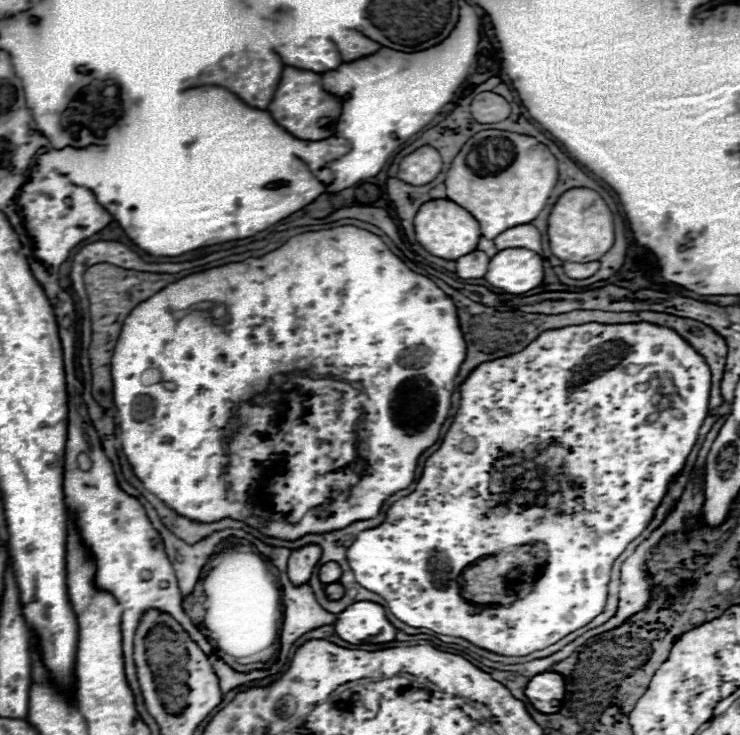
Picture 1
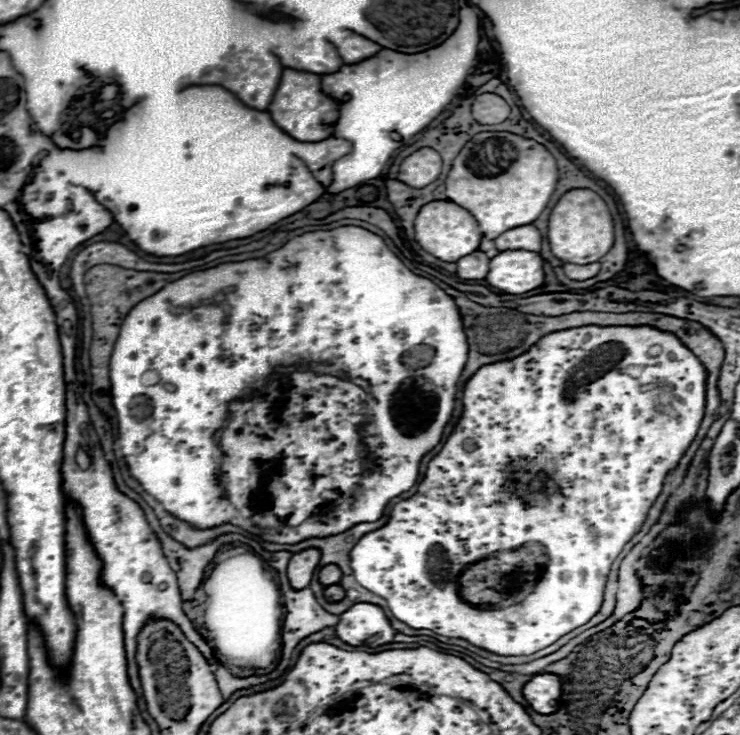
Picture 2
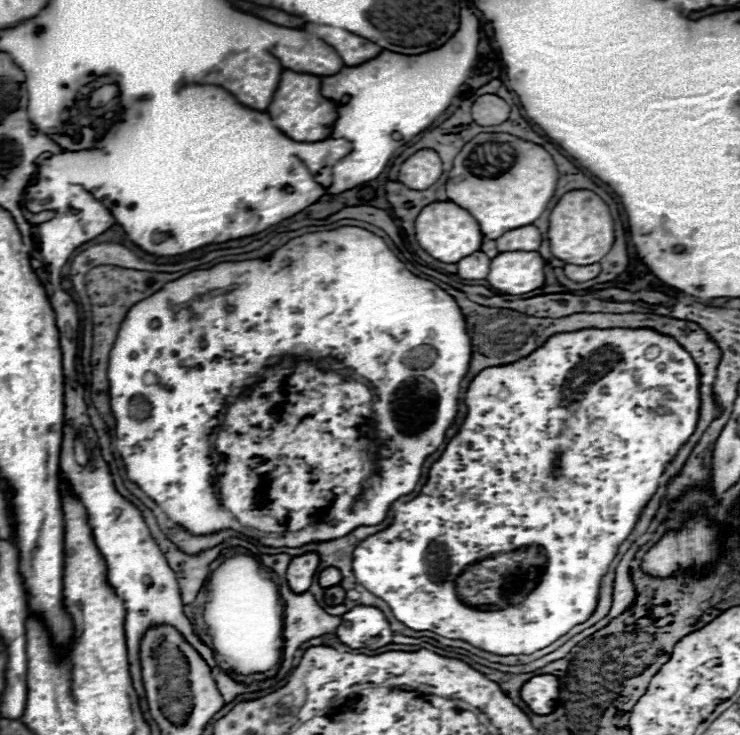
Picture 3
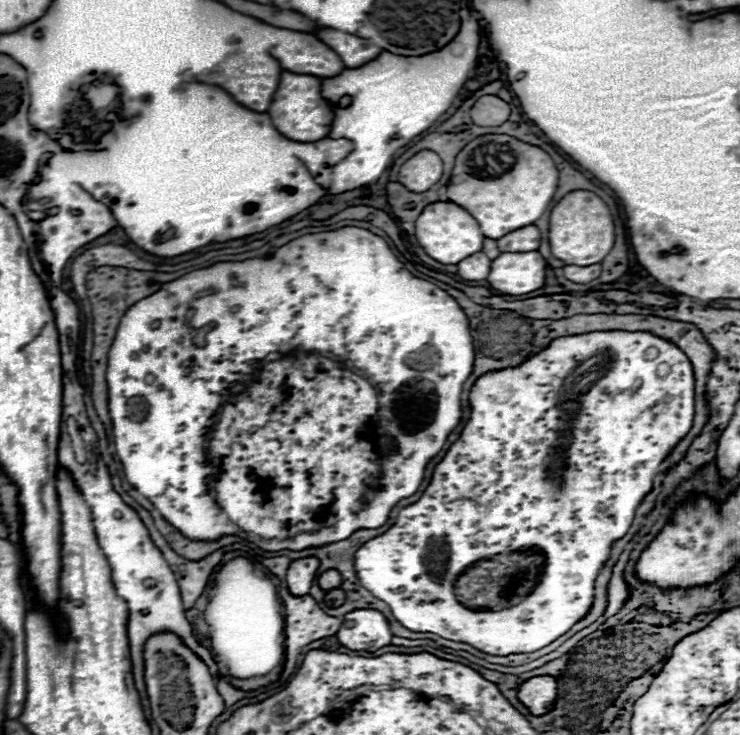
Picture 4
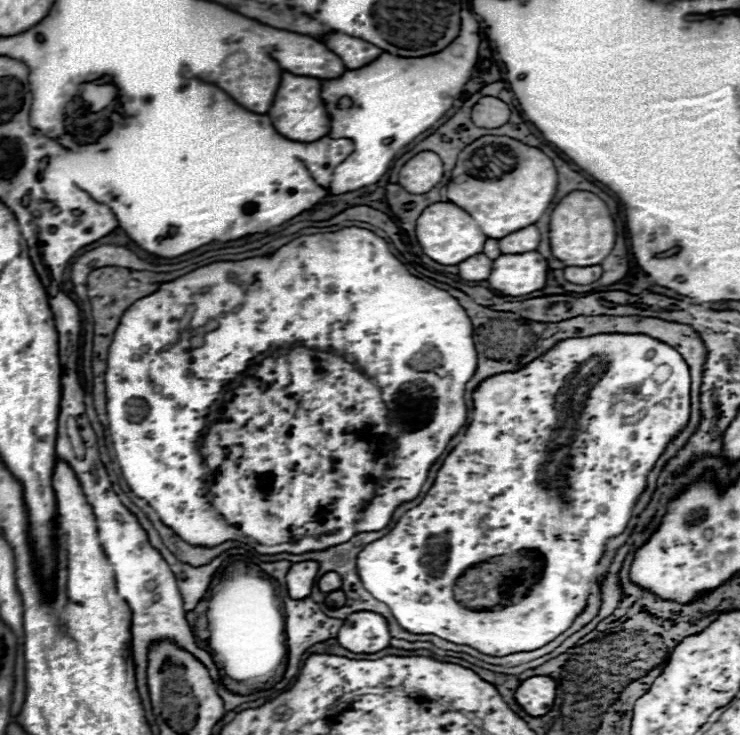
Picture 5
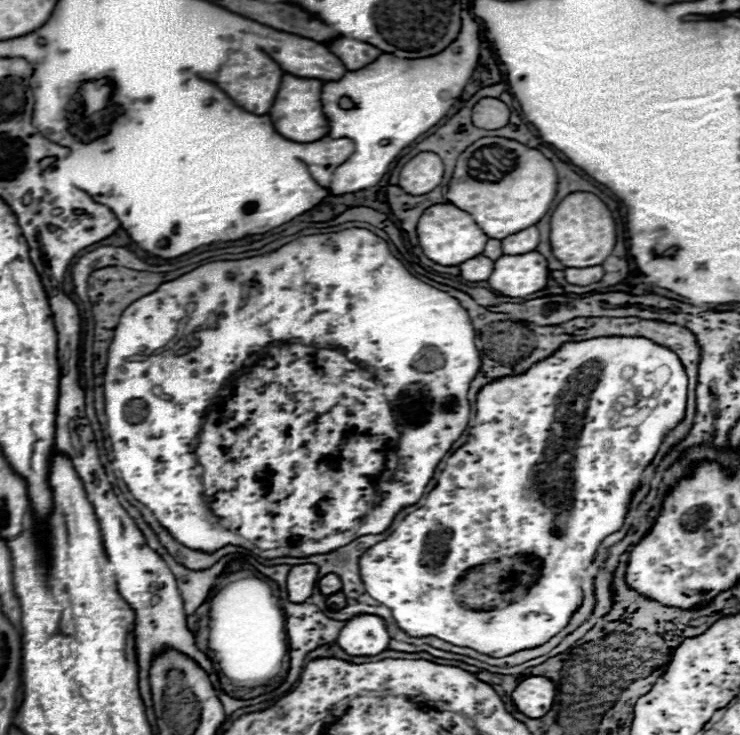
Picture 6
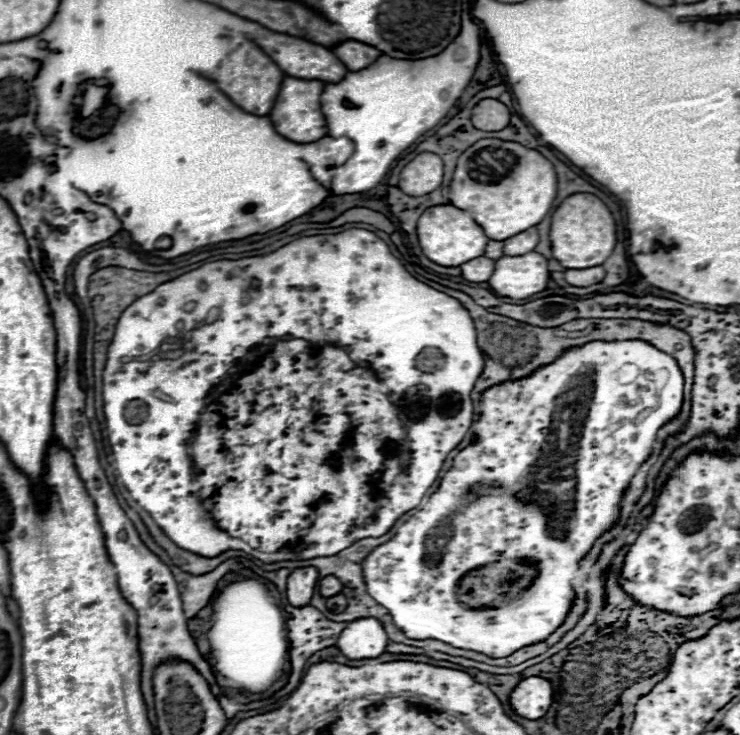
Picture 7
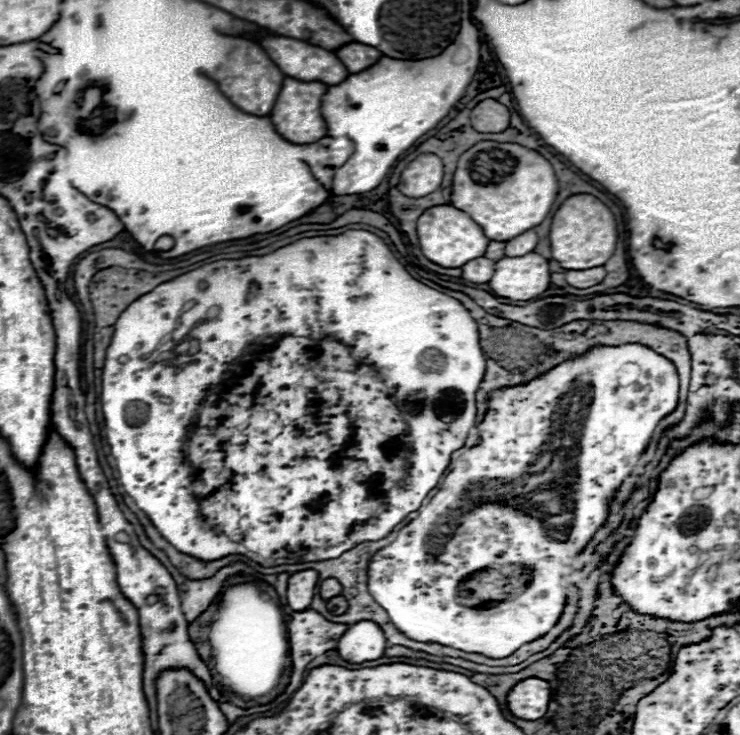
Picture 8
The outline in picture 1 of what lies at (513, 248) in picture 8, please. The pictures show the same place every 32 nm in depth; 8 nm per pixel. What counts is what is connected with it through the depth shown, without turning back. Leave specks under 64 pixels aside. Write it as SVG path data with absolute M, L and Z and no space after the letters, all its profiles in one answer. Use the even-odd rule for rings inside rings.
M520 224L520 228L508 228L508 232L502 232L500 236L496 236L494 240L498 250L504 248L528 248L534 252L542 252L540 246L540 232L538 228L534 228L532 224Z

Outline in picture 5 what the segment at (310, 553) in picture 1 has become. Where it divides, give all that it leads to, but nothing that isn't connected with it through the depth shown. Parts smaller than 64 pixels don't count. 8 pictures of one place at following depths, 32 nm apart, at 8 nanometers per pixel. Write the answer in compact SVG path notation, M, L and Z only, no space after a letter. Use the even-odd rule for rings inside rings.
M304 560L304 562L292 564L286 574L290 598L302 600L302 598L310 596L310 590L316 582L316 574L318 574L318 564L314 560Z

